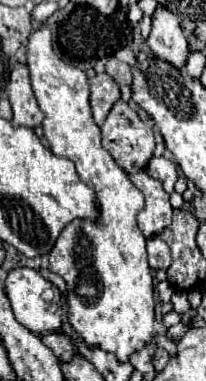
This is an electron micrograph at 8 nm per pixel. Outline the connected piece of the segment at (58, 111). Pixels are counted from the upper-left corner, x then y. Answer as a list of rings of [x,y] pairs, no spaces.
[[[41,26],[33,32],[27,44],[27,68],[31,72],[31,84],[35,98],[39,102],[39,108],[45,114],[43,120],[43,132],[49,142],[49,148],[55,156],[69,158],[75,162],[79,178],[95,192],[97,204],[99,204],[99,216],[95,220],[79,220],[75,218],[69,222],[51,252],[49,258],[49,270],[59,274],[67,282],[67,306],[69,306],[69,322],[75,328],[77,336],[85,338],[89,346],[99,346],[107,352],[113,352],[121,362],[129,360],[129,354],[143,348],[151,342],[155,334],[155,302],[153,302],[153,276],[151,268],[147,264],[147,252],[145,252],[145,236],[137,228],[135,216],[139,210],[143,210],[143,194],[141,190],[129,180],[129,176],[115,164],[111,154],[103,150],[101,146],[101,130],[95,126],[91,118],[91,106],[89,106],[89,82],[87,74],[79,68],[71,66],[69,62],[55,56],[51,48],[51,30],[47,26]]]

